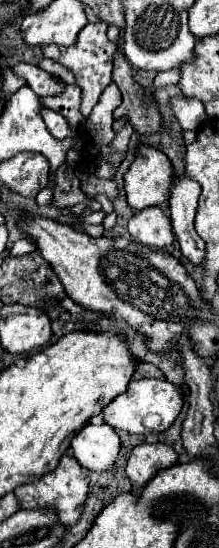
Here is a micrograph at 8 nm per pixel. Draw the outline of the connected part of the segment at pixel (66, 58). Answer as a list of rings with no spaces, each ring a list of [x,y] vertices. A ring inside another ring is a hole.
[[[98,21],[98,23],[88,23],[80,33],[78,33],[78,41],[72,47],[56,47],[56,45],[44,45],[42,47],[42,55],[64,65],[68,71],[74,73],[76,85],[82,89],[82,103],[80,103],[80,113],[84,117],[90,115],[92,107],[98,103],[98,97],[102,95],[102,91],[112,83],[112,61],[114,55],[118,51],[118,47],[114,43],[108,41],[106,37],[106,29],[108,25]]]

